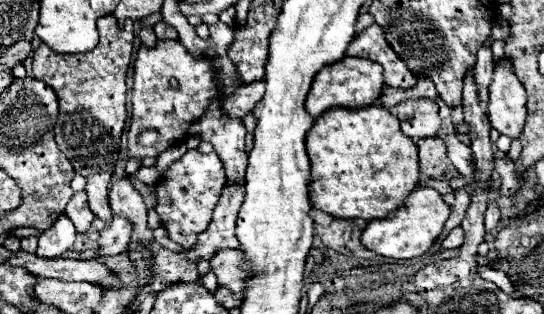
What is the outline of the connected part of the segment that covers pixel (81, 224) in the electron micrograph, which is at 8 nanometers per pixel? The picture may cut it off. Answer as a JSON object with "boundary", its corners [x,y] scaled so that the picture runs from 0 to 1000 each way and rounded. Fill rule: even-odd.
{"boundary":[[[140,611],[140,618],[132,624],[132,637],[129,637],[125,656],[121,656],[121,688],[136,707],[143,745],[154,745],[154,739],[165,726],[165,713],[173,707],[173,682],[169,682],[169,669],[162,662],[158,611]]]}

